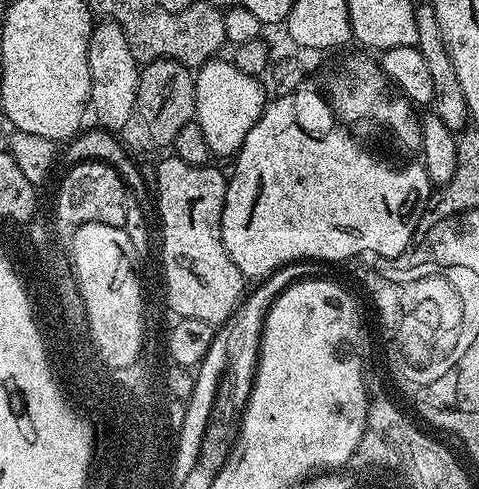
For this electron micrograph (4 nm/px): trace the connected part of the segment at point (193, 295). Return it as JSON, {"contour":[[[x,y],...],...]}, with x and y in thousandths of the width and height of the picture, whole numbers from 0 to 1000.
{"contour":[[[351,317],[326,331],[324,427],[336,434],[336,521],[332,534],[353,556],[357,622],[370,624],[376,638],[403,642],[407,654],[424,652],[447,669],[478,654],[486,634],[503,622],[514,597],[516,569],[491,546],[474,505],[466,505],[461,450],[470,421],[472,356],[445,346],[443,335],[395,337],[367,317]]]}

